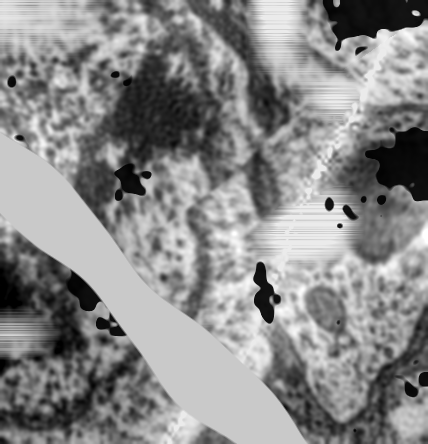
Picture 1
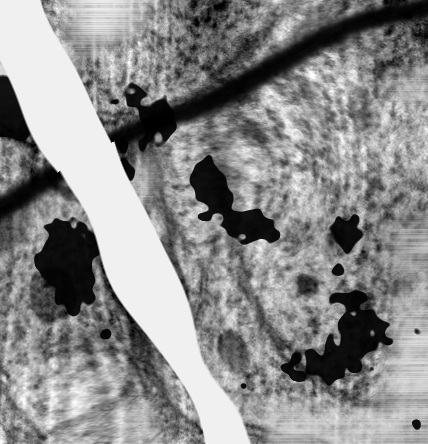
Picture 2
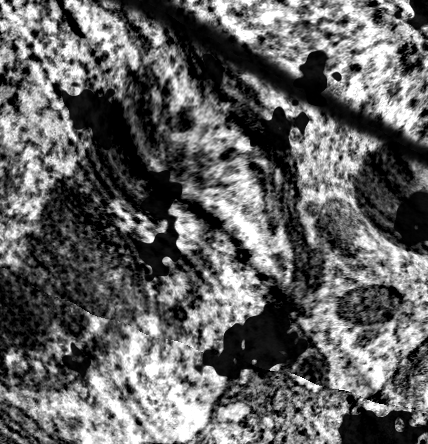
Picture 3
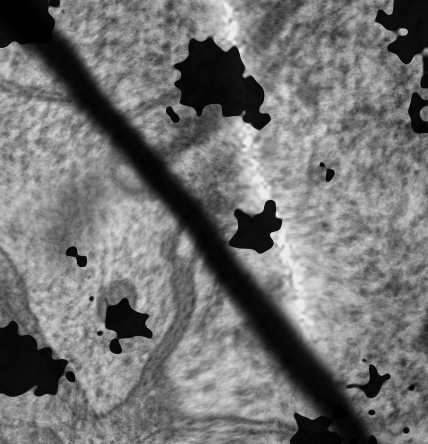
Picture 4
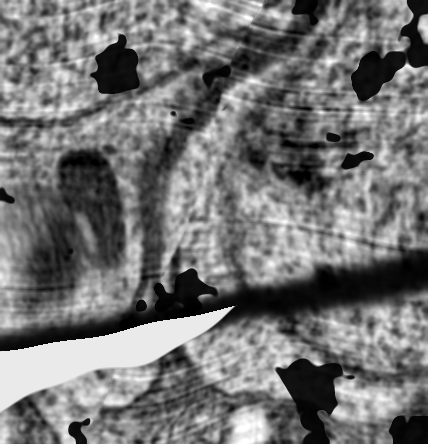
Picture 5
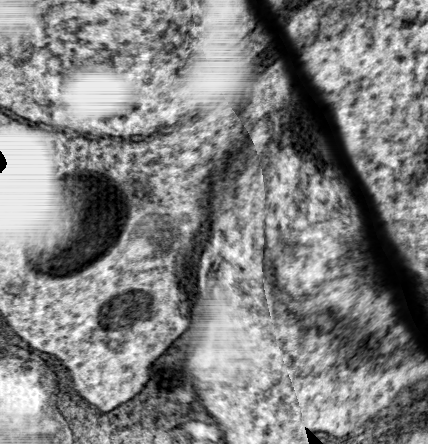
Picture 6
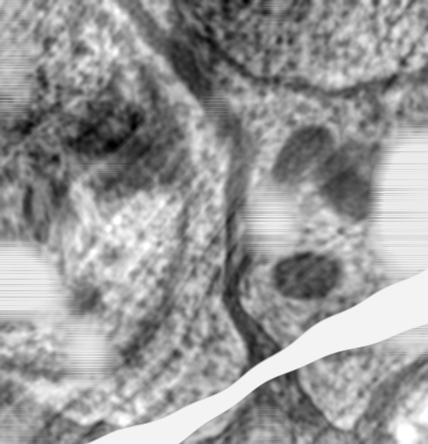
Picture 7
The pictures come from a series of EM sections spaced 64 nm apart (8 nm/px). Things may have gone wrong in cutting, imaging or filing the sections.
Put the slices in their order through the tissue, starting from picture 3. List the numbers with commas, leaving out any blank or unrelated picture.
3, 6, 1, 7, 5, 4, 2

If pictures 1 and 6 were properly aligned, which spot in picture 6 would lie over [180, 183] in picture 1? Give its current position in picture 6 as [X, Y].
[284, 177]

